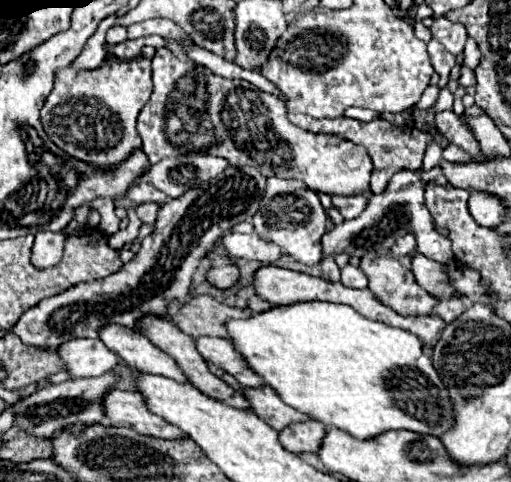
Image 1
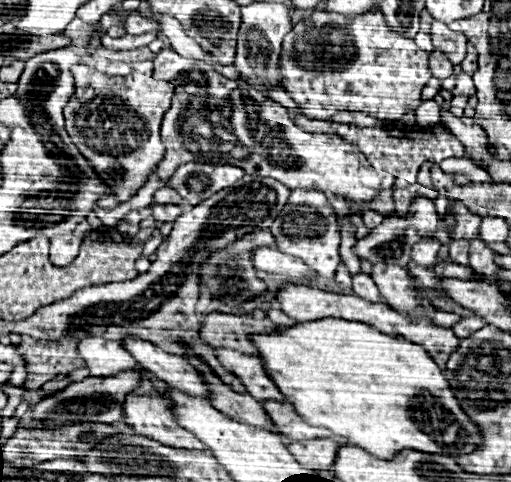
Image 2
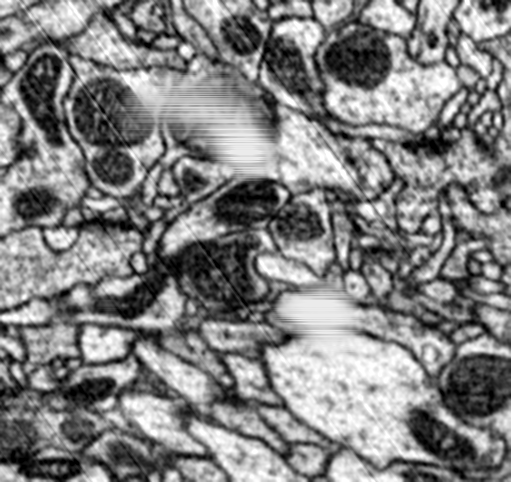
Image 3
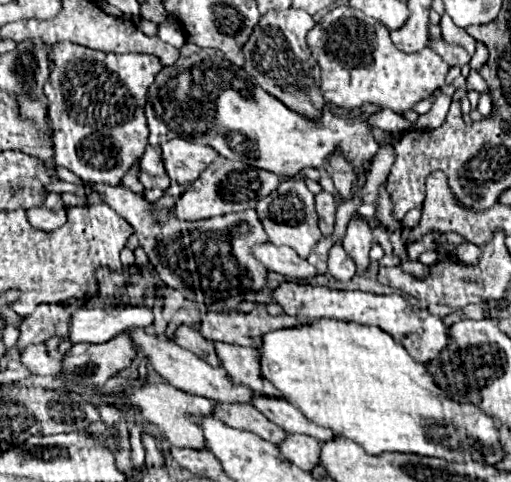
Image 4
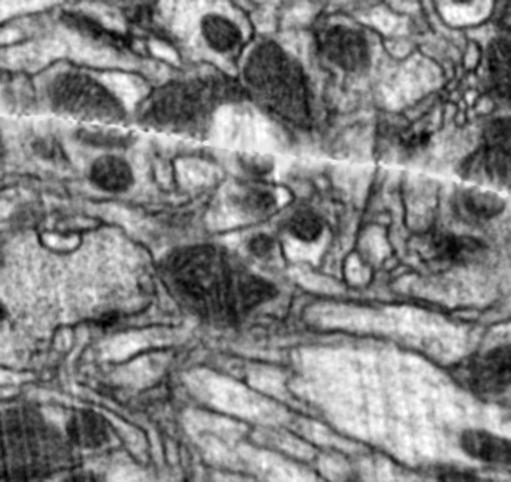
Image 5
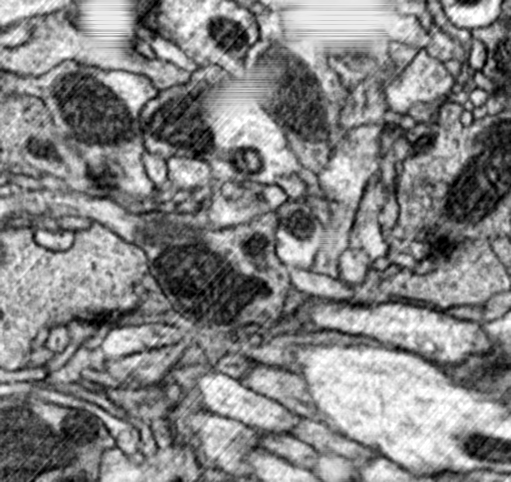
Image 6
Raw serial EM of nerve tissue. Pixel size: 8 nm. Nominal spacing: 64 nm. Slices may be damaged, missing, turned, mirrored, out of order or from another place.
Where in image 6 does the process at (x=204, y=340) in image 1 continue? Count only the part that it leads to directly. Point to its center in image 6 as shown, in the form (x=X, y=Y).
(x=283, y=387)

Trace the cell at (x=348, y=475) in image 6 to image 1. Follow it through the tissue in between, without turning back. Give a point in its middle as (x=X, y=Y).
(x=306, y=437)

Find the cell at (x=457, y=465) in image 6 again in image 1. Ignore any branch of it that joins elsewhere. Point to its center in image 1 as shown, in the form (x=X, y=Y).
(x=353, y=374)

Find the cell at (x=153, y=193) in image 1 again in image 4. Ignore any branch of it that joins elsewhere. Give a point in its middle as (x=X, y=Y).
(x=152, y=163)

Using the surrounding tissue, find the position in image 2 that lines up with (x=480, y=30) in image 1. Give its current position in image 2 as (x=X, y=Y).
(x=480, y=41)

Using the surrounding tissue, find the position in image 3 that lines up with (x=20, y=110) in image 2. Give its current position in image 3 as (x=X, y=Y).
(x=21, y=98)

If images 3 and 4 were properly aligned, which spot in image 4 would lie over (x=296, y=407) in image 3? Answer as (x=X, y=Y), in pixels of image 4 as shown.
(x=282, y=391)

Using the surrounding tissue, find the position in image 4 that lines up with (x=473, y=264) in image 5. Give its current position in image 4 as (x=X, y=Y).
(x=458, y=260)

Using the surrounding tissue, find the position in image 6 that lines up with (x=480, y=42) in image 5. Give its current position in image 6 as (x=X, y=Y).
(x=486, y=43)

